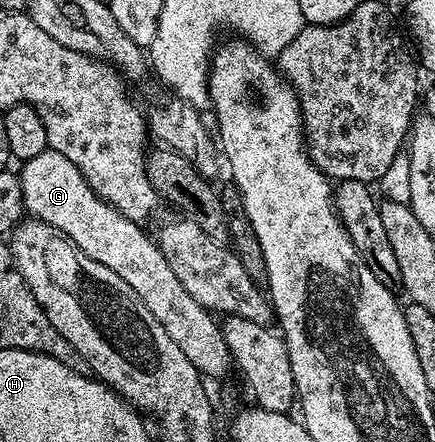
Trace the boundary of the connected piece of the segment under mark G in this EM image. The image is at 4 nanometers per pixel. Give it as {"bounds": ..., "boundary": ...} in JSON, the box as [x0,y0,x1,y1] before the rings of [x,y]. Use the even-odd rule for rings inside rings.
{"bounds":[19,151,234,381],"boundary":[[[44,151],[39,153],[39,157],[24,160],[22,167],[25,168],[19,171],[19,178],[24,210],[32,218],[40,219],[42,223],[54,227],[61,235],[66,235],[91,261],[99,261],[99,265],[107,265],[107,269],[119,273],[119,277],[123,277],[123,281],[127,281],[127,285],[131,285],[131,289],[135,289],[135,293],[141,298],[143,305],[147,305],[148,311],[155,316],[155,321],[159,321],[159,325],[163,325],[163,329],[167,329],[171,341],[175,341],[175,345],[179,345],[179,349],[183,349],[187,361],[191,361],[191,365],[195,365],[195,369],[200,371],[202,376],[209,378],[210,375],[211,378],[217,379],[216,381],[224,380],[228,376],[225,374],[228,373],[229,367],[231,371],[234,362],[233,354],[227,349],[227,341],[221,332],[221,323],[218,320],[213,320],[216,319],[214,312],[199,305],[199,301],[195,301],[195,297],[191,297],[191,293],[187,293],[187,289],[183,289],[179,277],[175,277],[171,265],[167,265],[167,257],[163,257],[163,253],[151,238],[150,232],[148,235],[142,224],[131,222],[130,219],[118,213],[112,205],[104,203],[91,189],[91,185],[87,185],[83,173],[79,173],[79,169],[75,169],[75,165],[71,165],[71,161],[67,161],[67,157],[63,157],[63,153]]]}

